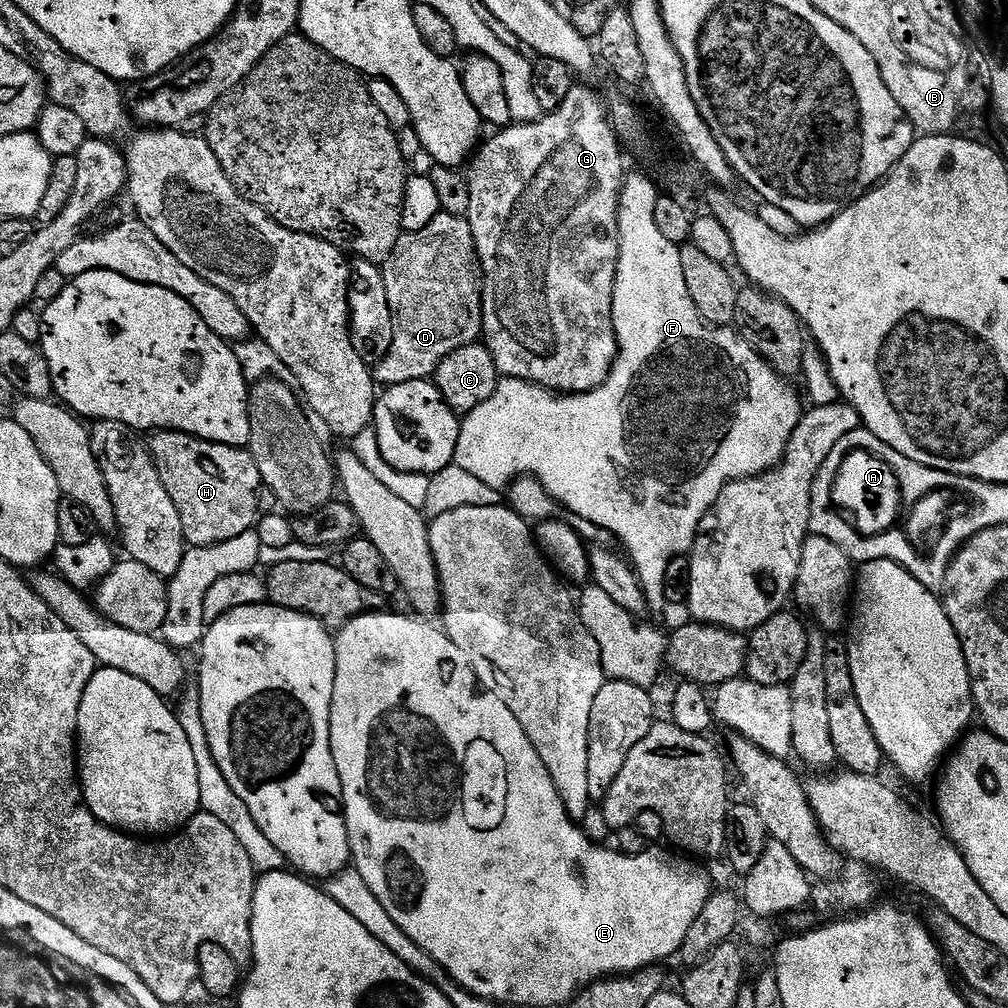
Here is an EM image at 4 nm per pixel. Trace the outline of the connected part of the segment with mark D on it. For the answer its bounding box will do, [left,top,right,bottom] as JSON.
[375,210,484,386]

